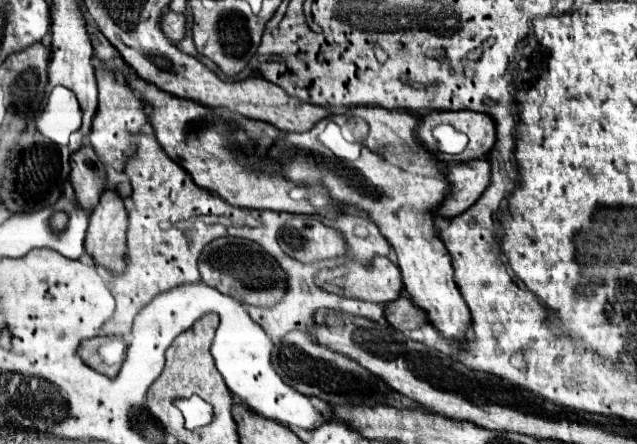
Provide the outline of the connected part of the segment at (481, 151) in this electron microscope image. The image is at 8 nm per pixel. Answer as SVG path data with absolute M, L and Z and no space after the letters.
M472 110L430 112L430 114L422 116L420 128L418 128L420 130L418 136L428 150L436 148L432 130L440 124L452 124L470 138L468 146L458 156L440 156L440 160L444 160L444 162L450 162L450 160L466 162L466 160L488 156L488 148L492 148L492 144L496 144L496 124L494 124L492 116L488 116L488 114L480 114L480 112L472 112Z

